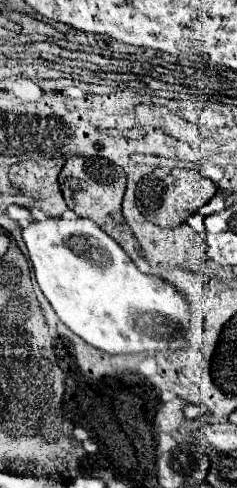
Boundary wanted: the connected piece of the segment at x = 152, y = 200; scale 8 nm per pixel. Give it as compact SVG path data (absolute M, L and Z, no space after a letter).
M156 168L148 176L144 176L136 188L136 200L140 212L154 224L172 228L182 222L194 212L200 212L202 206L214 196L216 186L212 180L202 176L190 168Z

